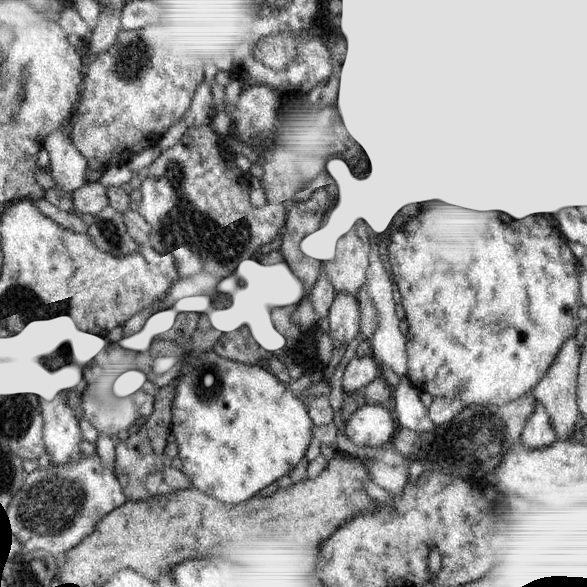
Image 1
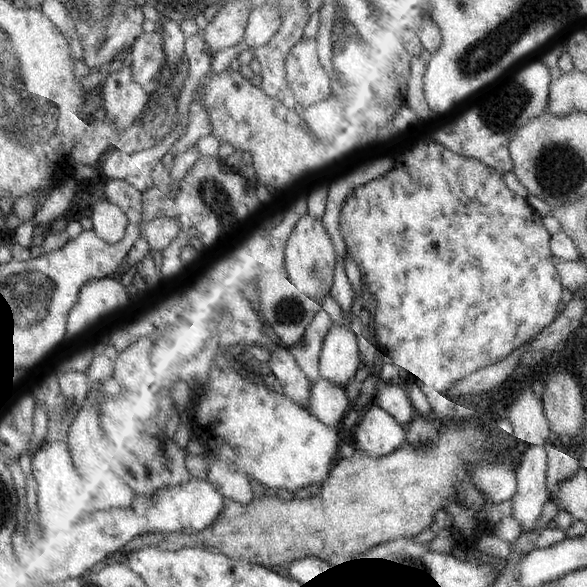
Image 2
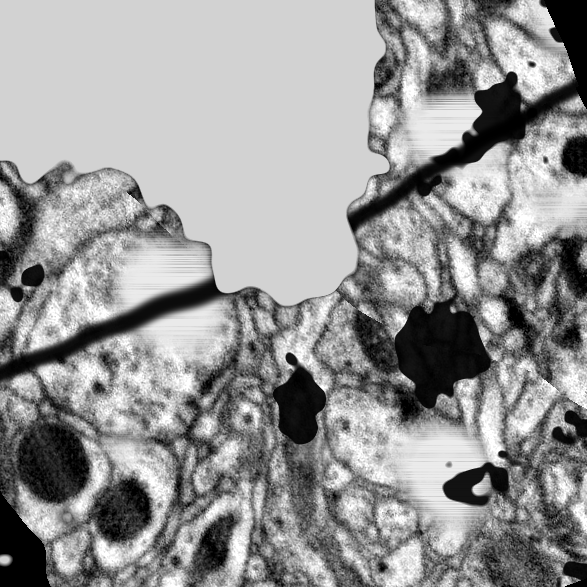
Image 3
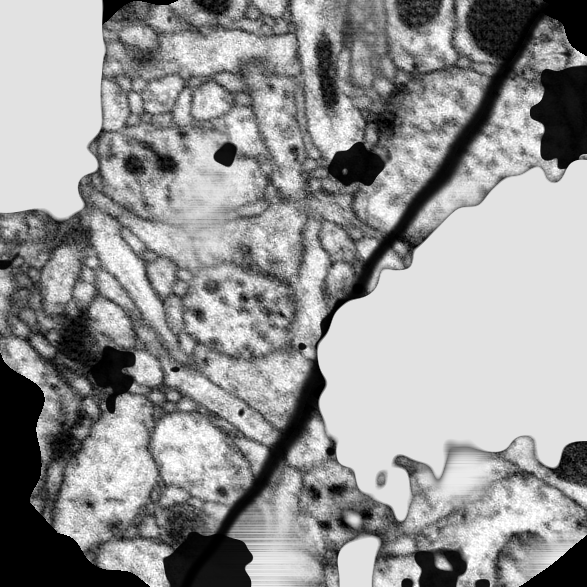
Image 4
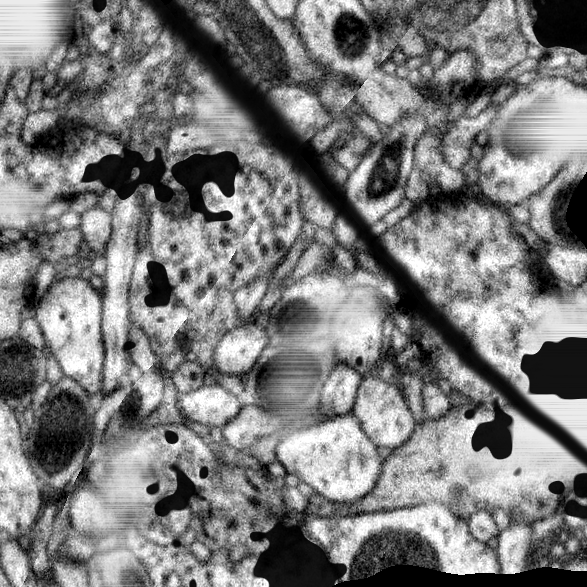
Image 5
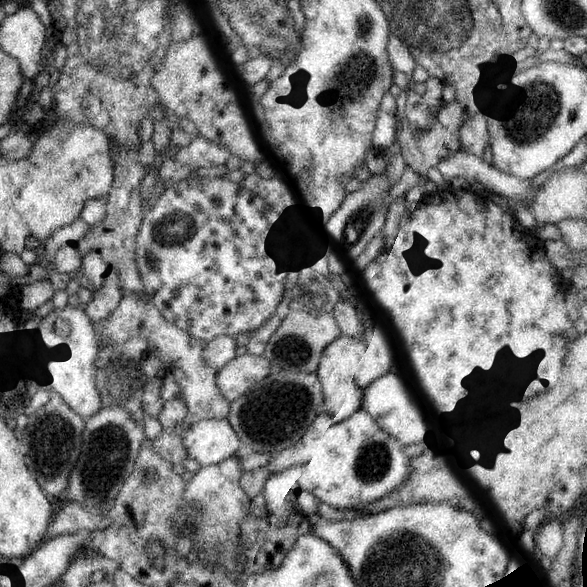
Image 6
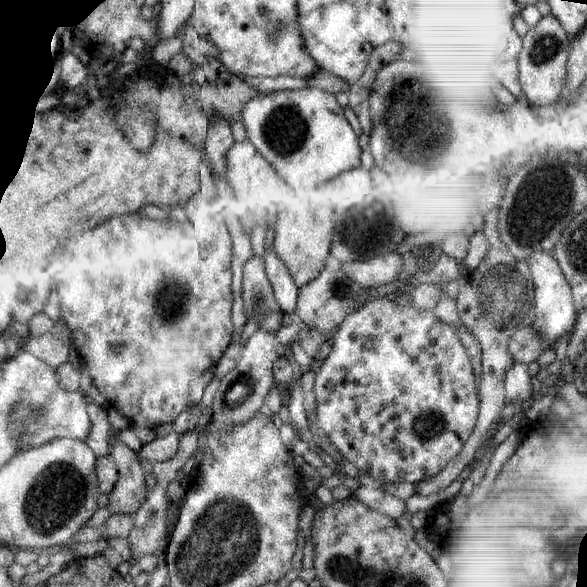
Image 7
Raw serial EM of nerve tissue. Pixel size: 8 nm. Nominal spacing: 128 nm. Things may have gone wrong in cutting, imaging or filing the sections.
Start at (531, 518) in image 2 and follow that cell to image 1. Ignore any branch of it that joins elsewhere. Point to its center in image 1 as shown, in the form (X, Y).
(540, 432)

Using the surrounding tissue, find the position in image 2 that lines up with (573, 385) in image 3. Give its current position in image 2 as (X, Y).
(38, 82)

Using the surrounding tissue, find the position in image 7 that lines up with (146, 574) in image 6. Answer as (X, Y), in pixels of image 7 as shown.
(492, 102)

